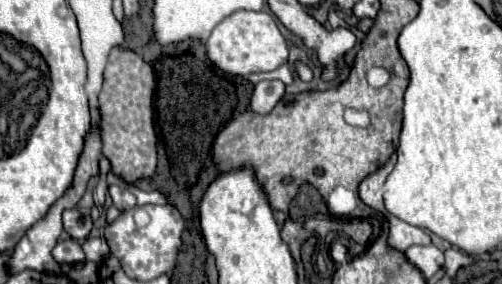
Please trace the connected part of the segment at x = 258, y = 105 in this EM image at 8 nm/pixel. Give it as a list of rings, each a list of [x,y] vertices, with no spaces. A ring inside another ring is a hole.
[[[259,82],[251,96],[251,108],[257,114],[269,114],[273,106],[281,100],[283,82]]]

